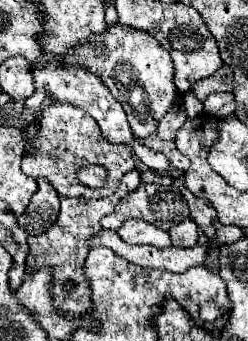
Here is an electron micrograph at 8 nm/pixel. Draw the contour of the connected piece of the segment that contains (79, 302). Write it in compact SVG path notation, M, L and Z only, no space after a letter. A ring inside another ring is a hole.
M132 170L128 172L122 180L120 180L120 186L118 186L118 192L108 196L108 198L102 198L102 200L84 200L84 198L60 198L60 214L58 214L58 220L56 224L38 234L38 236L28 236L28 260L26 264L30 268L46 268L50 266L54 272L54 304L56 308L60 308L62 312L68 312L70 316L76 316L78 312L86 312L90 308L90 284L86 284L86 274L82 272L84 268L84 262L86 262L86 256L88 256L88 250L90 250L90 244L88 240L92 236L96 236L102 226L100 226L100 220L104 216L108 216L110 212L114 212L116 204L130 192L134 192L134 188L140 186L140 172L138 170ZM66 284L72 284L70 290L66 290Z

